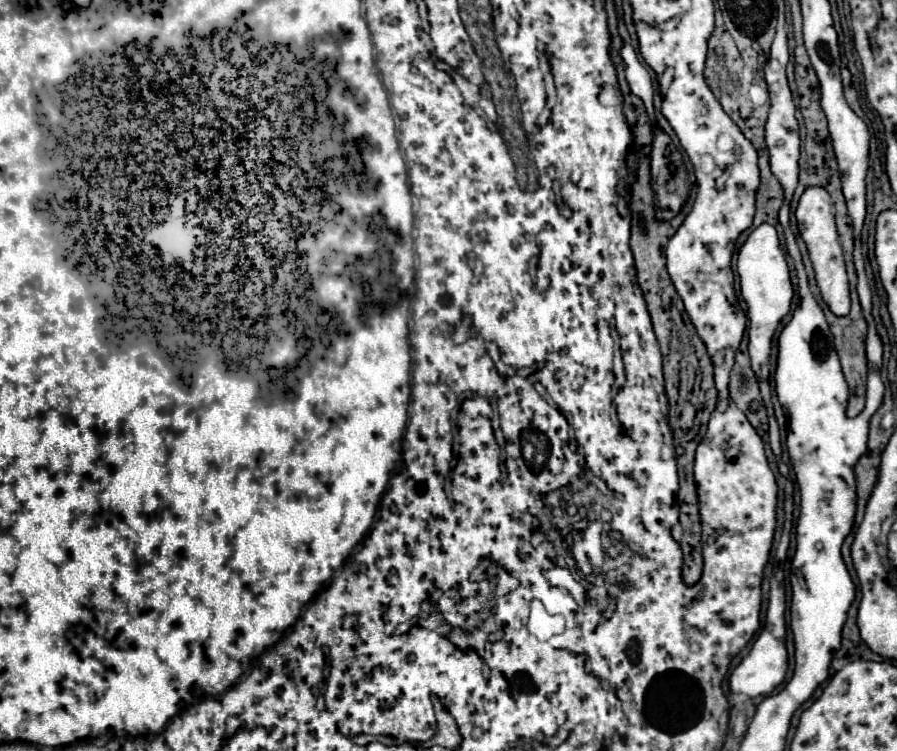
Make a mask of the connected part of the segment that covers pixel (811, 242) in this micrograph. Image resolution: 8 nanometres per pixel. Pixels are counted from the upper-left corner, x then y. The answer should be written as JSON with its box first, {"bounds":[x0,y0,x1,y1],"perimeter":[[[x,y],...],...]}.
{"bounds":[795,187,851,317],"perimeter":[[[807,187],[803,191],[803,195],[799,197],[795,217],[797,217],[799,233],[801,233],[801,237],[807,245],[807,251],[809,251],[809,257],[811,257],[811,263],[813,263],[813,269],[815,269],[815,279],[817,279],[817,285],[821,289],[823,301],[829,305],[829,309],[837,317],[847,315],[849,307],[851,307],[849,281],[847,281],[847,271],[845,271],[839,235],[837,235],[837,229],[835,229],[833,203],[831,203],[829,193],[825,193],[825,189],[821,189],[821,187]]]}

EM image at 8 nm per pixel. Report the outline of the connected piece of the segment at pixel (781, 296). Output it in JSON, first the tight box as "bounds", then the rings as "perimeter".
{"bounds":[737,223,793,477],"perimeter":[[[769,223],[759,225],[743,243],[737,255],[737,273],[741,281],[741,293],[747,303],[747,315],[749,315],[749,355],[751,365],[755,371],[755,377],[761,387],[763,403],[767,407],[769,415],[769,437],[771,437],[771,449],[778,461],[779,472],[788,477],[790,468],[782,462],[783,449],[781,445],[780,430],[777,429],[777,420],[773,415],[773,403],[771,403],[771,387],[769,387],[769,353],[771,353],[771,341],[775,335],[775,329],[783,315],[789,313],[791,299],[793,299],[793,285],[789,277],[789,267],[785,261],[785,255],[779,245],[779,237],[775,227]]]}

